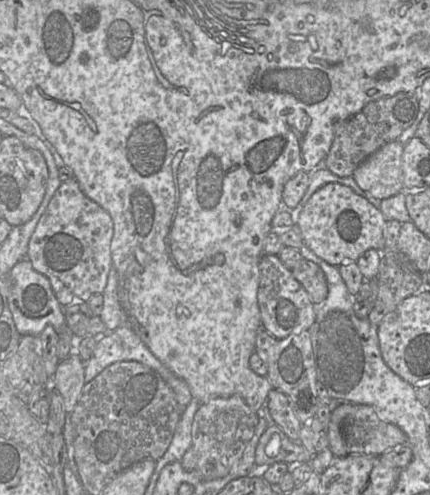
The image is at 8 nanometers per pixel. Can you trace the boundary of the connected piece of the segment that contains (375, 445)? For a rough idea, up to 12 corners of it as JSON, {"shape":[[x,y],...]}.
{"shape":[[337,402],[349,455],[380,457],[405,433],[368,405]]}

